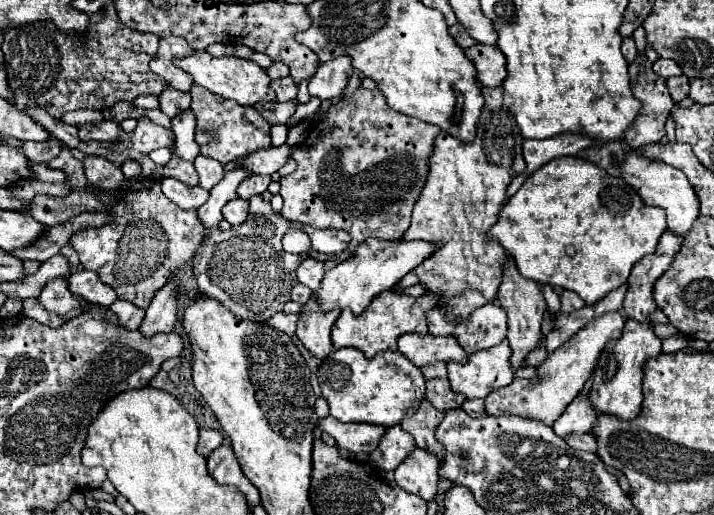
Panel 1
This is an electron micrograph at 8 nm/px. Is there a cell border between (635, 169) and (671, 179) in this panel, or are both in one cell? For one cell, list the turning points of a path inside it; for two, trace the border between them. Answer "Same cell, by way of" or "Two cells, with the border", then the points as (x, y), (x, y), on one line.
Same cell, by way of (653, 174)

